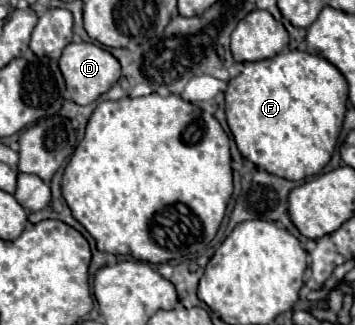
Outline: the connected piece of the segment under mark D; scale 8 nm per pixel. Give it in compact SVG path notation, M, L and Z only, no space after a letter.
M70 43L60 57L60 71L66 81L70 99L78 105L90 105L102 93L106 93L120 79L120 63L114 55L94 43Z

